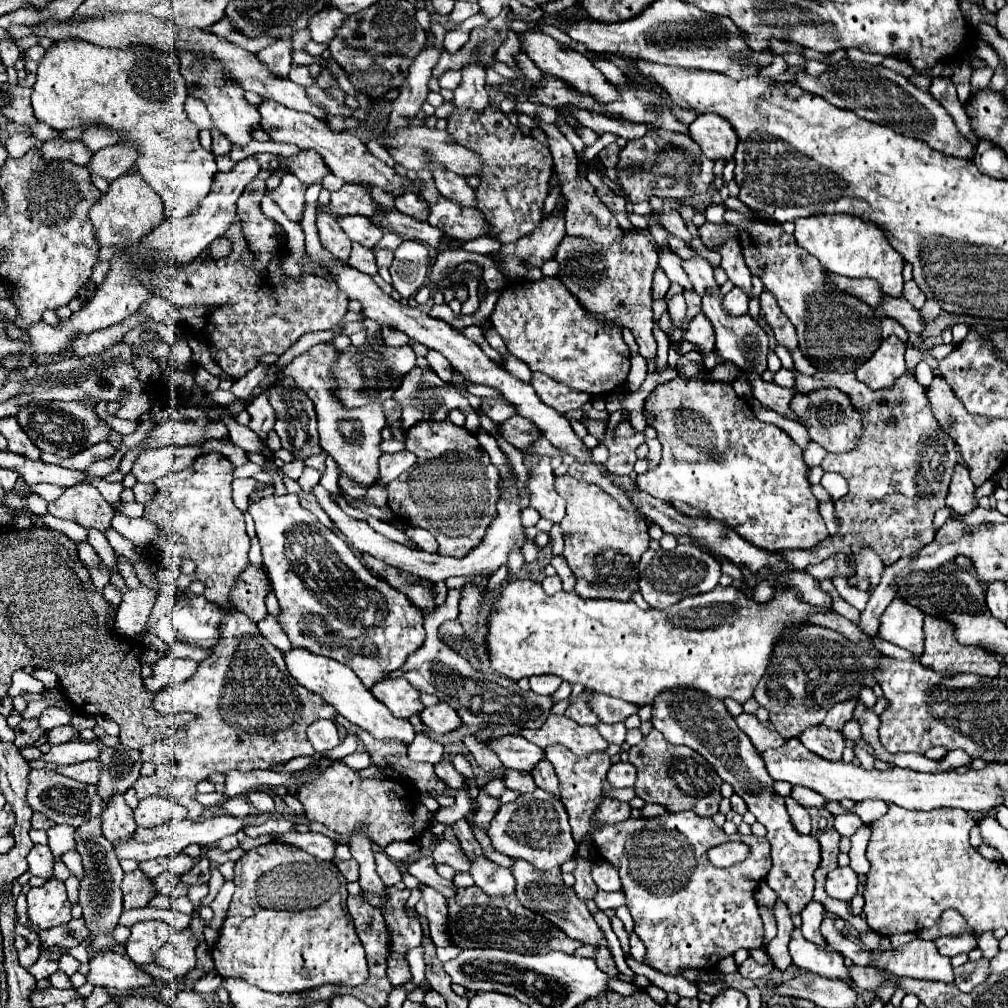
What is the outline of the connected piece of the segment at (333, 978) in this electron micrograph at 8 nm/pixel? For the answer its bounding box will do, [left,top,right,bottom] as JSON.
[213,841,367,993]

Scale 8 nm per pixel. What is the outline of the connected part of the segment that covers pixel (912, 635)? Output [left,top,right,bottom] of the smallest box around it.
[879,597,923,655]

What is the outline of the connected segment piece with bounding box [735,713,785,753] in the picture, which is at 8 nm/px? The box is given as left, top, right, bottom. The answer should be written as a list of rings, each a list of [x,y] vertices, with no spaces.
[[[741,713],[739,717],[735,717],[735,721],[737,721],[739,729],[751,739],[751,743],[755,745],[755,749],[759,749],[759,753],[765,751],[767,747],[777,749],[777,747],[781,747],[781,745],[785,743],[785,739],[773,729],[773,725],[767,727],[767,725],[761,723],[755,715]]]

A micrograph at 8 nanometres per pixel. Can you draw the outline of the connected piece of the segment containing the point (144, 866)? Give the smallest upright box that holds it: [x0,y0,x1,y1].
[139,859,169,879]

